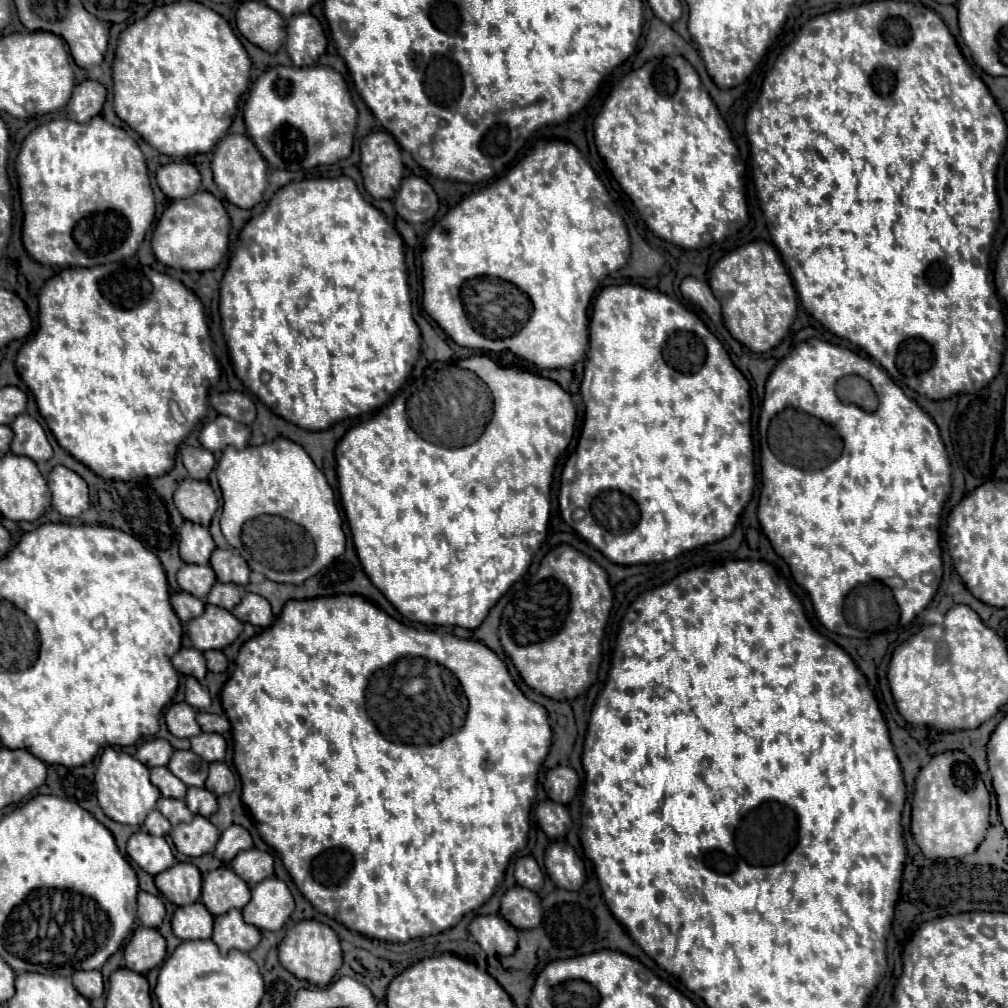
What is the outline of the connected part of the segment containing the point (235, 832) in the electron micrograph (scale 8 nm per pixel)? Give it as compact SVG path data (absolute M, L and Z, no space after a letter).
M230 825L226 831L222 831L220 841L216 843L216 849L214 849L214 857L218 857L222 863L230 865L234 855L238 855L240 851L252 849L252 847L254 845L252 845L250 833L240 825Z

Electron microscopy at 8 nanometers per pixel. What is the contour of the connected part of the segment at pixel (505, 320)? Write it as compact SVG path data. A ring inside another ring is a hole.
M540 140L532 148L530 155L526 155L518 165L509 169L504 177L500 177L494 185L462 199L454 209L448 211L448 215L444 215L444 219L440 223L436 223L430 229L430 233L426 235L426 241L424 241L424 251L420 255L420 259L422 259L422 289L424 289L422 305L424 305L426 313L444 329L444 333L460 347L480 349L486 353L488 351L490 353L510 351L510 353L518 355L520 359L532 363L538 369L566 369L566 367L572 367L574 363L584 359L584 353L588 347L588 305L590 305L590 299L592 299L598 283L610 271L622 269L626 265L628 257L630 257L630 237L628 237L628 231L624 229L624 221L618 215L618 209L612 203L606 187L596 177L595 171L582 157L582 153L568 141L547 141L546 143L546 140ZM470 279L474 279L474 291L494 291L494 303L462 303L460 291L462 291L462 285Z

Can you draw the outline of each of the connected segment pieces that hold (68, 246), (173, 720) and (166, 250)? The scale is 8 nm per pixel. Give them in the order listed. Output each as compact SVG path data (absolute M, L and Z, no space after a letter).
M100 115L94 117L90 123L74 123L70 119L54 119L50 123L44 123L40 127L36 127L22 143L22 149L16 157L16 175L18 175L18 185L20 185L20 199L22 199L22 211L24 211L24 225L22 225L22 243L26 247L26 251L30 253L30 257L42 265L50 265L50 267L94 267L94 265L106 265L106 263L114 263L114 261L122 261L132 257L146 231L148 231L154 223L155 219L155 199L150 189L150 181L148 181L148 169L146 169L146 159L140 151L140 147L134 143L134 139L128 137L128 133L120 127L110 125L108 121L104 121Z
M174 703L166 711L168 731L176 737L194 737L200 735L200 727L196 723L196 709L188 703Z
M198 191L190 199L172 201L170 207L162 213L152 235L152 251L166 267L202 273L214 269L222 261L228 251L228 235L230 217L224 205L212 193Z

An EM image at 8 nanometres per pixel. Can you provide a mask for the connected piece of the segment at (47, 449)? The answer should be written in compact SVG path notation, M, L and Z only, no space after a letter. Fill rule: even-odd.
M28 413L18 415L12 423L14 441L12 441L12 453L30 457L32 461L48 461L52 457L52 447L46 439L46 433L42 425L30 417Z

